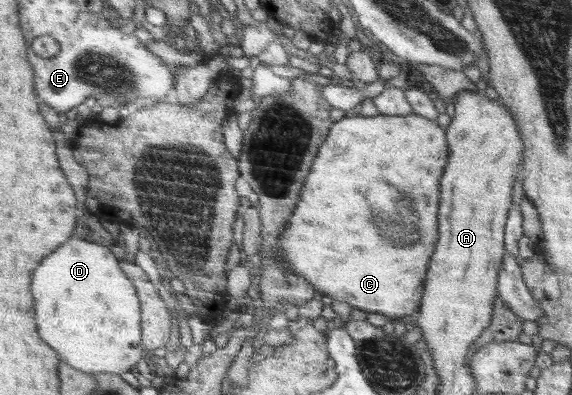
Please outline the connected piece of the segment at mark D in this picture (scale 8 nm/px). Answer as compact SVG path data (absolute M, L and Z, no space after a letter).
M74 237L68 245L62 245L44 265L36 271L34 289L40 317L40 333L56 351L62 353L64 361L86 373L128 373L149 355L143 344L143 305L135 281L124 273L121 260L108 246L99 242Z

